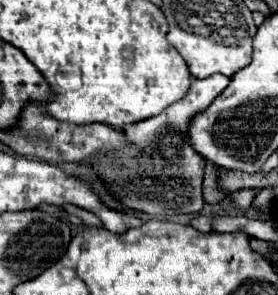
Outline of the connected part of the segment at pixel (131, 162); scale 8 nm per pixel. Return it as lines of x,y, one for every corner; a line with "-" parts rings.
214,74
210,78
192,78
188,94
168,106
158,116
146,118
136,124
124,126
128,142
134,144
128,152
120,154
118,160
98,162
94,170
108,182
114,196
134,210
142,210
154,218
172,218
174,214
190,214
202,210
202,176
204,160
198,152
192,152
188,142
188,120
208,108
208,104
230,84
224,74

